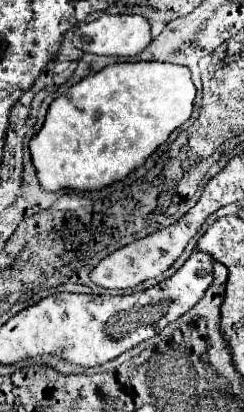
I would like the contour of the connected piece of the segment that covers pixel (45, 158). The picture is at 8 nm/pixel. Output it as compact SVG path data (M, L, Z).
M138 61L138 63L114 63L114 65L108 65L104 69L100 69L98 73L94 75L88 75L84 79L80 79L78 83L74 83L64 95L56 97L52 103L50 103L50 109L46 113L46 121L44 121L44 127L38 131L36 137L32 137L30 141L30 153L32 153L32 163L38 171L38 179L40 179L40 185L46 189L46 191L58 191L58 189L78 189L78 191L98 191L114 181L120 181L124 179L130 171L134 171L136 167L140 167L150 153L154 153L158 149L158 145L162 145L170 133L174 129L178 129L182 123L186 123L190 119L190 113L192 113L192 101L194 101L194 95L196 95L196 87L190 79L190 69L184 67L184 65L172 65L172 63L158 63L158 61Z

